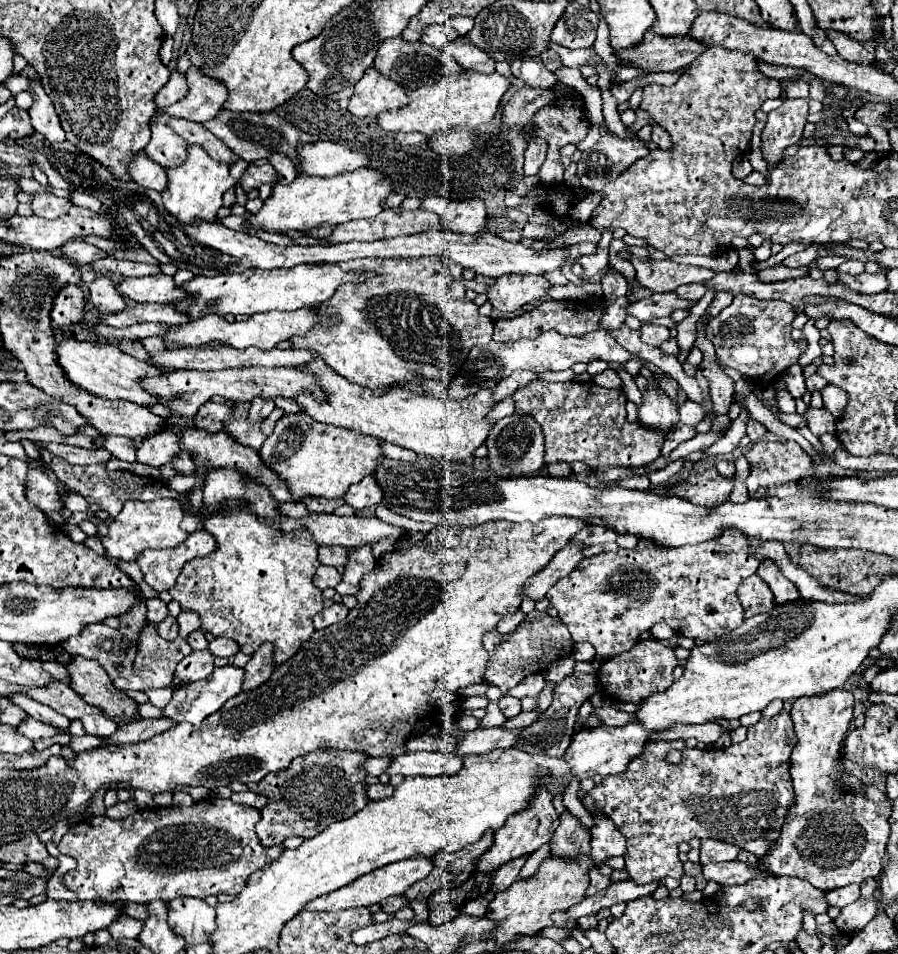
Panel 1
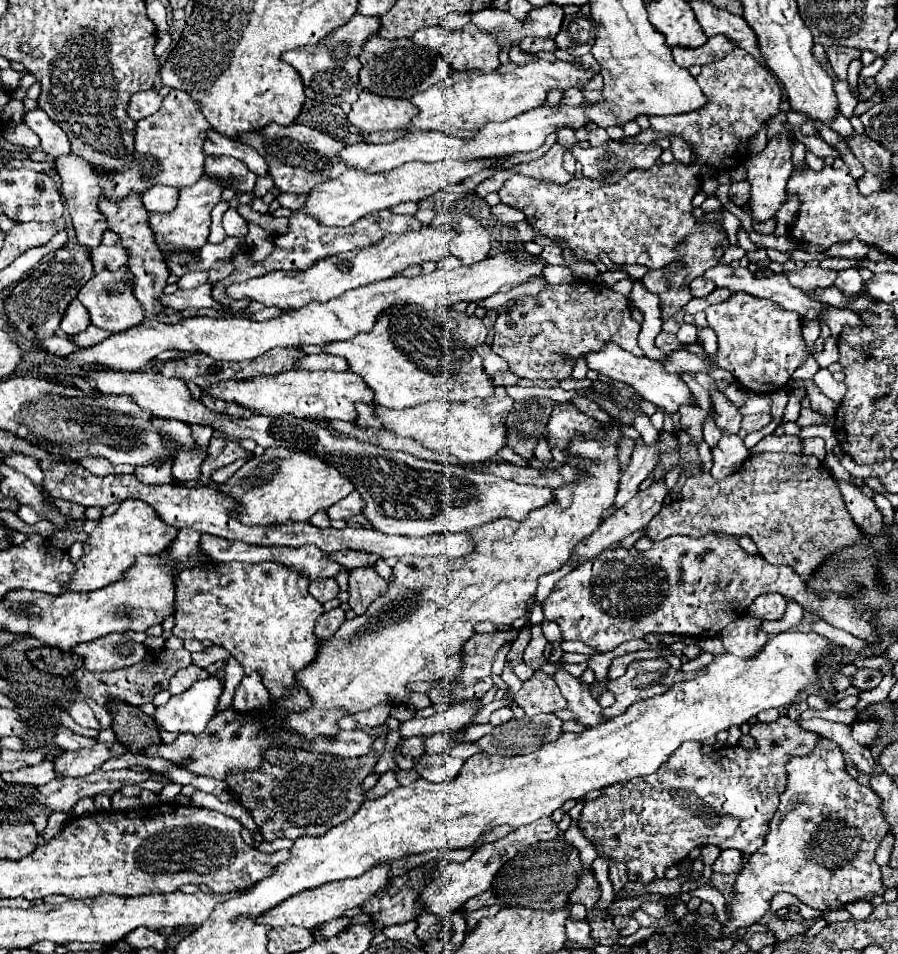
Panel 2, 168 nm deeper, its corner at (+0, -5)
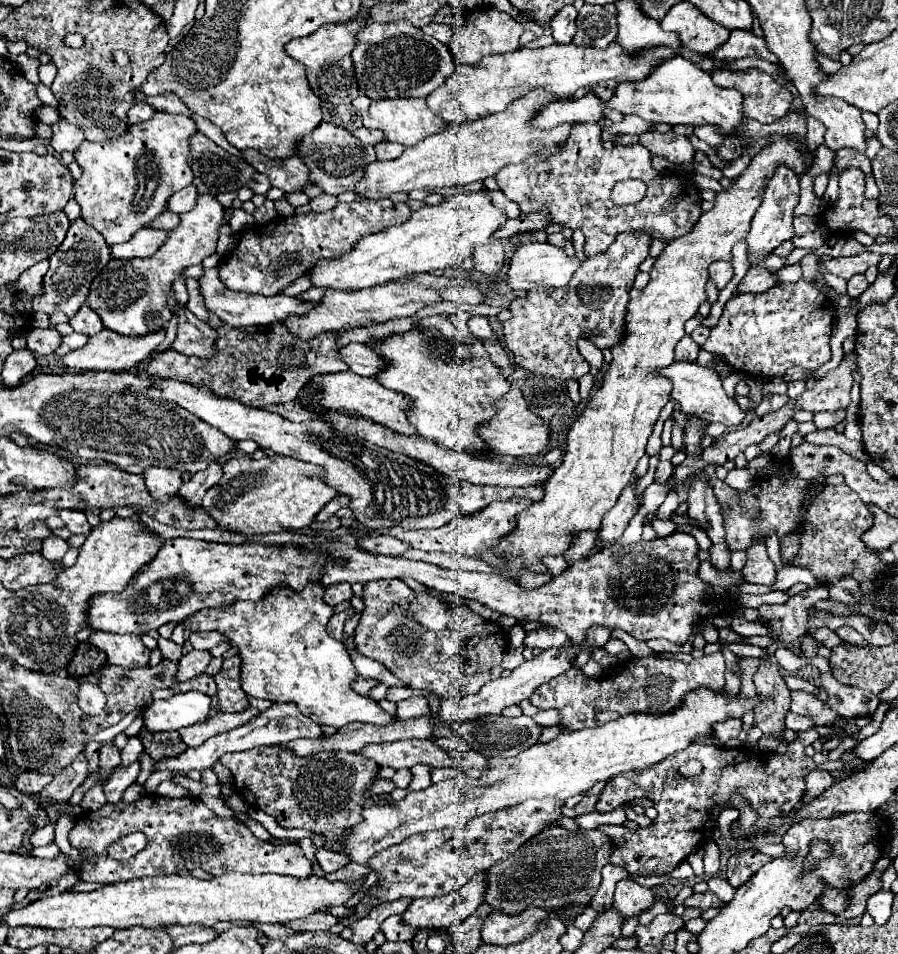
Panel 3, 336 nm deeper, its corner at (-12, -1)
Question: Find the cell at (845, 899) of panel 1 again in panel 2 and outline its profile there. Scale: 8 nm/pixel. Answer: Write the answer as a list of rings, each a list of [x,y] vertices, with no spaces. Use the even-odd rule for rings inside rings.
[[[859,899],[859,901],[853,901],[853,903],[847,903],[845,909],[859,921],[865,921],[871,913],[873,913],[873,905],[867,901],[867,899]]]

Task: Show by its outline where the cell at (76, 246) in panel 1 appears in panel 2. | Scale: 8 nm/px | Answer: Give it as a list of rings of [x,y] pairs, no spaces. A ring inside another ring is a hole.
[[[100,244],[91,248],[90,257],[95,273],[117,271],[121,265],[129,261],[129,251],[125,251],[125,247],[119,247],[119,245]]]

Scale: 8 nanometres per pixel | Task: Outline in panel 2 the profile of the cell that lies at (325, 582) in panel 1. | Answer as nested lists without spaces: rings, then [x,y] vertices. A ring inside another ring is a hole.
[[[319,579],[319,581],[313,581],[309,585],[309,593],[319,601],[319,603],[325,603],[325,601],[331,601],[337,597],[339,593],[339,585],[335,579]]]

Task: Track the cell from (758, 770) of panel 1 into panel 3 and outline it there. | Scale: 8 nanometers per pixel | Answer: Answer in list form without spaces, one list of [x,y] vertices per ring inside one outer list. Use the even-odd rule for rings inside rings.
[[[807,729],[797,733],[795,741],[791,741],[785,753],[763,753],[757,749],[747,747],[715,747],[693,743],[689,751],[681,751],[681,755],[671,755],[669,765],[661,761],[657,767],[649,771],[629,771],[629,775],[617,775],[617,779],[609,779],[603,793],[599,795],[597,813],[609,813],[617,809],[621,803],[629,803],[635,799],[649,799],[651,803],[659,803],[659,815],[647,827],[629,829],[623,825],[601,825],[597,827],[603,831],[611,843],[611,859],[609,863],[615,867],[623,867],[631,875],[639,877],[653,877],[653,875],[667,875],[671,873],[681,861],[685,861],[695,847],[701,845],[705,837],[709,837],[717,817],[723,809],[729,809],[729,799],[739,793],[743,799],[751,803],[751,809],[757,813],[757,821],[753,823],[753,835],[765,837],[771,827],[785,819],[795,805],[799,803],[805,783],[803,775],[815,769],[815,761],[805,753],[805,747],[819,739],[817,729]],[[689,759],[699,759],[703,765],[701,775],[697,777],[681,777],[677,769],[681,763]]]

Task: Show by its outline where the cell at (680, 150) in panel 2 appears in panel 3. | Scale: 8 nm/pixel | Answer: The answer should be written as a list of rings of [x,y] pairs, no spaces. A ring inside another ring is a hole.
[[[695,151],[695,157],[693,157],[693,167],[695,167],[695,171],[697,171],[699,175],[707,175],[707,177],[713,177],[713,179],[717,179],[717,181],[721,181],[721,179],[723,179],[721,169],[713,167],[713,165],[709,163],[709,159],[703,151]]]

